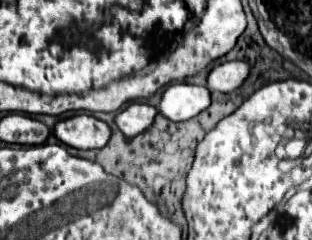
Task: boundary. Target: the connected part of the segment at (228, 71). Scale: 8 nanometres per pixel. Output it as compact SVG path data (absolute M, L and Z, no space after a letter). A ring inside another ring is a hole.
M224 62L214 66L206 76L208 90L216 92L232 92L236 90L248 76L248 64L246 62Z

